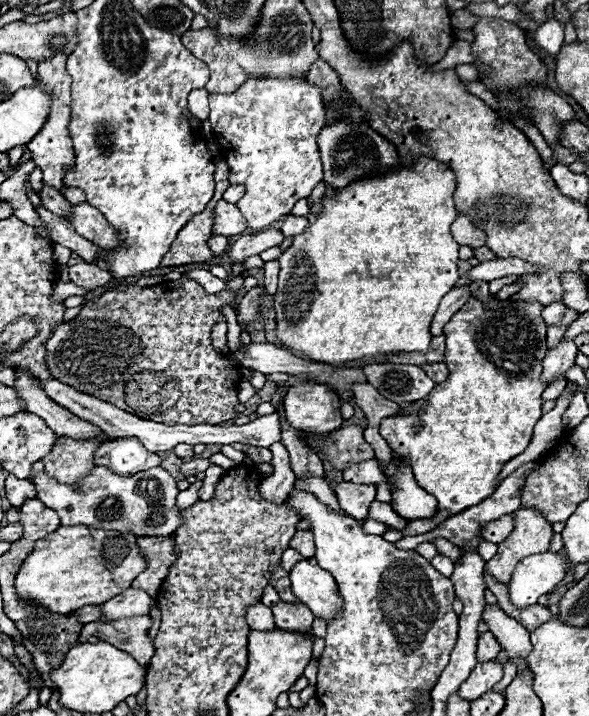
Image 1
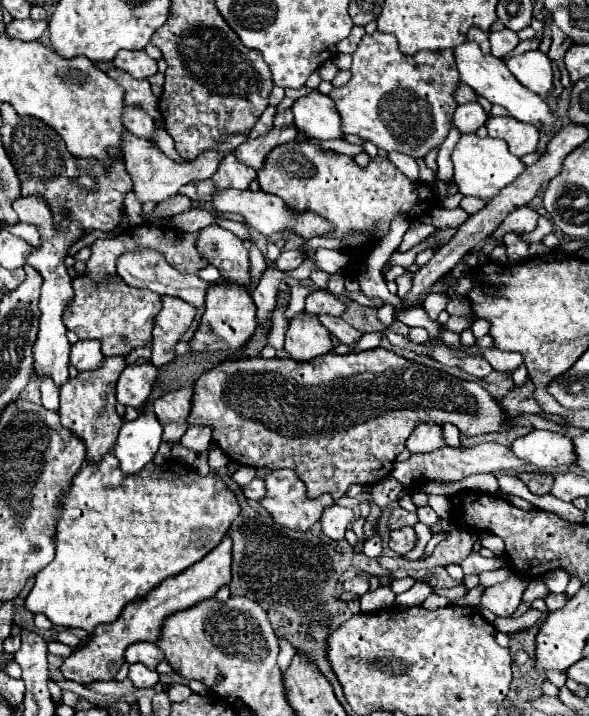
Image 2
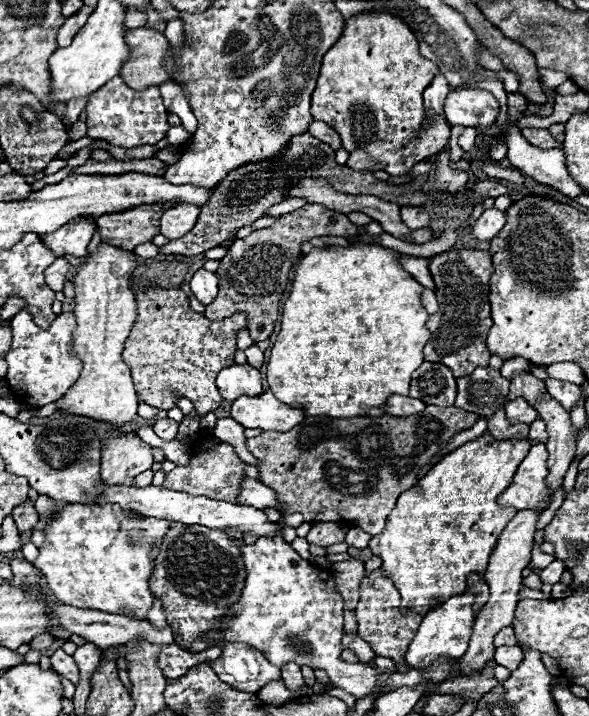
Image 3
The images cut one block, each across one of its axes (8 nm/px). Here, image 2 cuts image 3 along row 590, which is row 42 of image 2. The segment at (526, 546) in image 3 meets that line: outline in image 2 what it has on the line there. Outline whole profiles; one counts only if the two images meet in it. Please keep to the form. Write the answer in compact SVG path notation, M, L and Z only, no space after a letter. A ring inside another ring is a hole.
M504 28L500 32L490 32L490 46L492 46L492 54L496 58L504 58L508 56L516 46L518 46L518 34Z

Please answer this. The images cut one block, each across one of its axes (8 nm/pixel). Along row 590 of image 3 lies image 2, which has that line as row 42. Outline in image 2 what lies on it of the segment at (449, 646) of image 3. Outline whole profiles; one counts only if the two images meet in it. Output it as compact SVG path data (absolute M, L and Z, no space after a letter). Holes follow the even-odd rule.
M472 42L460 44L460 48L454 48L454 56L456 56L456 64L458 64L458 72L462 76L462 82L468 84L470 88L474 88L488 102L504 106L510 112L510 116L520 120L520 122L540 124L540 130L544 130L548 136L556 132L554 130L554 116L552 116L550 106L538 94L532 94L528 88L524 88L512 76L512 72L506 68L506 64L502 60L494 58L492 54L482 54L480 48L476 44L472 44Z

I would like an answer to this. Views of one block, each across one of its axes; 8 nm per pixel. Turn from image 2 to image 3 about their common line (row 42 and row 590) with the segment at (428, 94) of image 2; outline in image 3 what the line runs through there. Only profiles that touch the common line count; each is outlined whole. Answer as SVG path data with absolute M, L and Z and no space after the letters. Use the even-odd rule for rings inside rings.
M378 568L374 572L366 572L364 580L360 580L360 600L356 606L356 620L358 620L358 636L364 638L376 656L384 656L394 660L398 672L410 672L408 664L400 664L404 660L404 652L408 650L408 644L412 642L416 628L420 626L424 616L408 612L400 612L400 594L396 592L392 580L388 580L388 574Z

